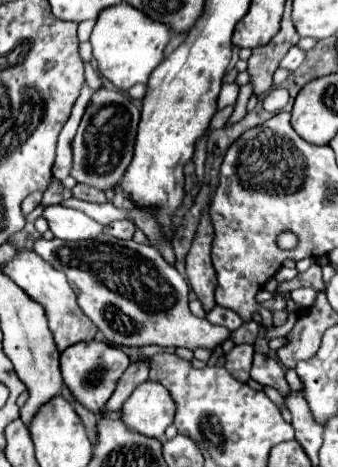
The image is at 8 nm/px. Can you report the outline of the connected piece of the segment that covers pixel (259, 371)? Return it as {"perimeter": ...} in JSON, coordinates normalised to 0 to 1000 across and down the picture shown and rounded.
{"perimeter":[[[781,754],[751,758],[746,814],[757,814],[763,822],[781,822],[781,827],[811,827],[817,835],[834,839],[834,848],[846,848],[858,839],[858,827],[840,814],[840,788],[828,784],[828,775],[817,767],[805,767]]]}

